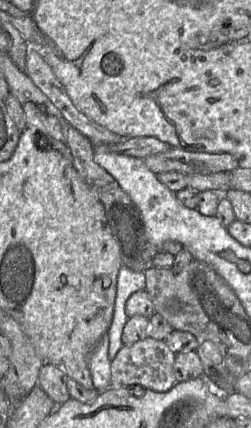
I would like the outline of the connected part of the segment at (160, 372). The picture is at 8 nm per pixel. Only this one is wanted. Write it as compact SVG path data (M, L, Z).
M147 337L131 346L123 346L111 363L110 388L141 387L156 392L168 392L177 384L174 374L176 354L172 352L164 341Z

